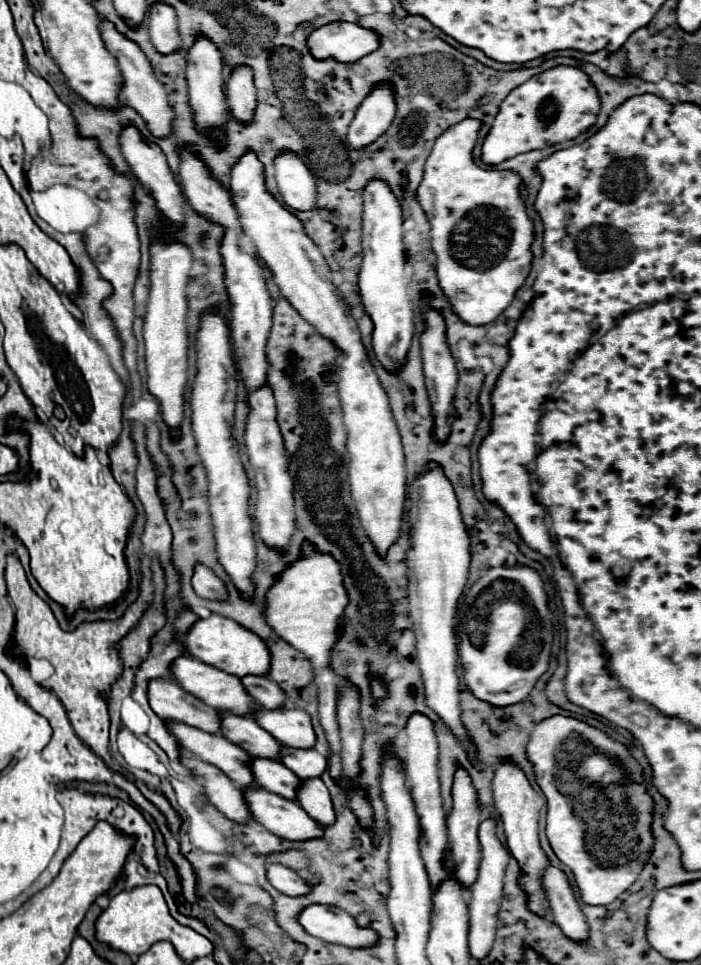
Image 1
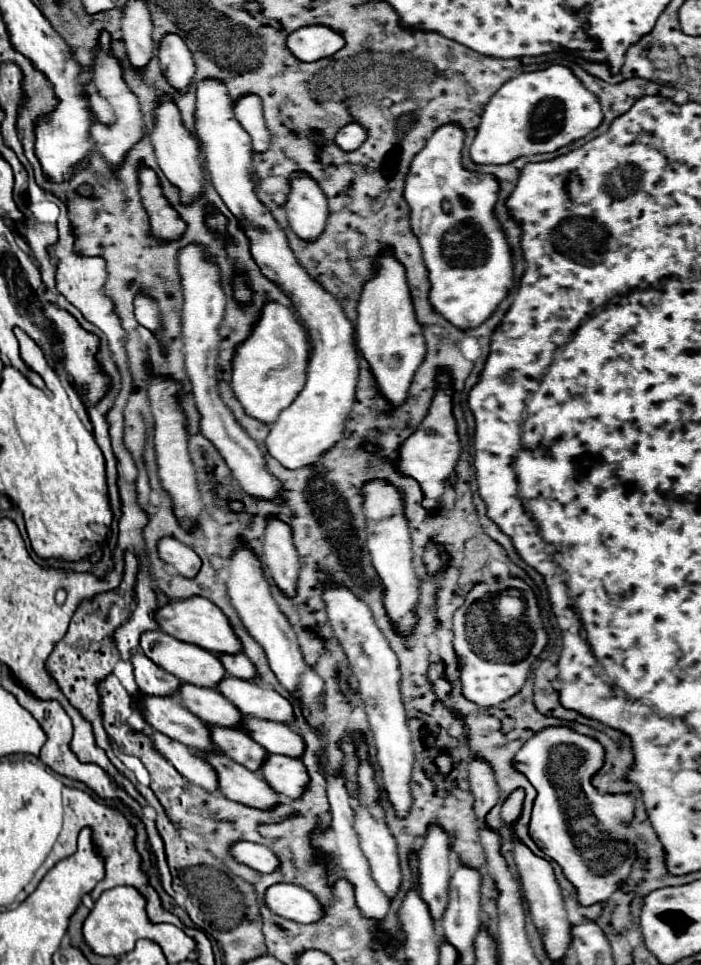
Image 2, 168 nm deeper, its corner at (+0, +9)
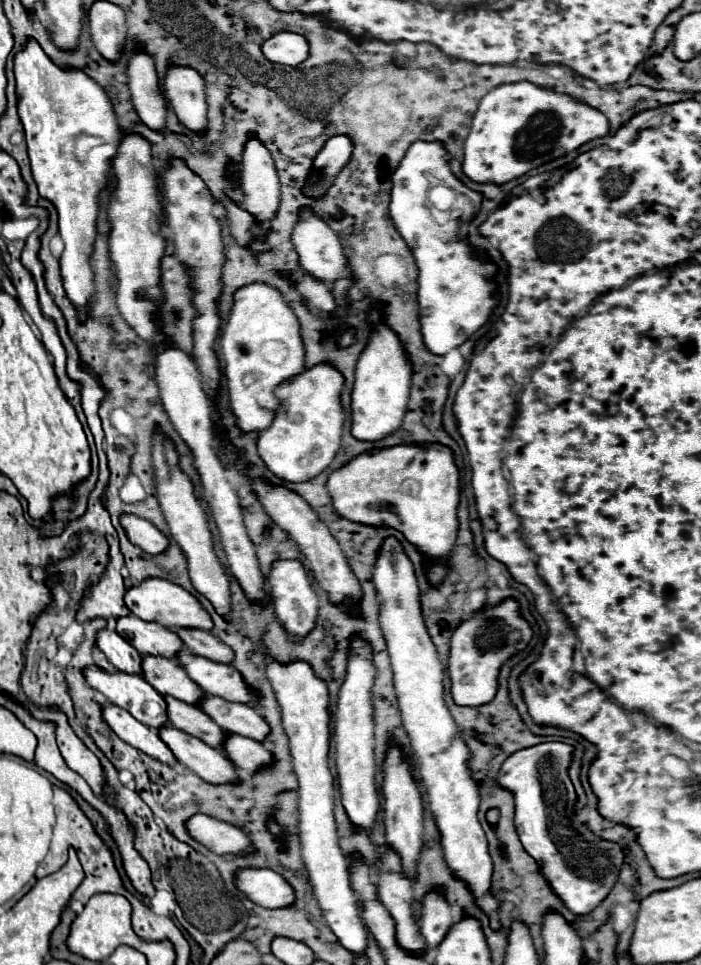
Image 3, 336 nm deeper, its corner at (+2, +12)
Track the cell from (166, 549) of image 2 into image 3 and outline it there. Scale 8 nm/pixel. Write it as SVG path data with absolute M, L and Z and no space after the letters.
M122 514L120 516L120 526L126 532L128 540L134 546L140 546L148 554L160 554L166 550L168 540L166 536L148 520L134 516L134 514Z

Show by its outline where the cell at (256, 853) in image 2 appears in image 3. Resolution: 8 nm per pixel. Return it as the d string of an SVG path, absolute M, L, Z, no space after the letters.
M194 814L186 820L188 834L214 854L248 854L252 844L244 832L208 814Z

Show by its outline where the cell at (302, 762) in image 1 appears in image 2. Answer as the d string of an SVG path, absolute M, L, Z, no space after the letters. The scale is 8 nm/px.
M244 717L244 729L268 753L290 755L290 757L302 757L304 755L306 743L302 739L302 735L298 735L296 731L292 731L284 723L274 723L274 721Z

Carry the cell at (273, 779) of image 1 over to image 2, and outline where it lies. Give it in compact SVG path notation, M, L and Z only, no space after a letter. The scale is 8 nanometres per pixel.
M210 727L210 733L212 741L224 755L248 767L250 771L258 771L258 763L262 763L262 759L266 759L268 755L268 751L262 751L262 747L258 747L258 743L254 743L254 739L250 739L250 735L242 731L226 727Z

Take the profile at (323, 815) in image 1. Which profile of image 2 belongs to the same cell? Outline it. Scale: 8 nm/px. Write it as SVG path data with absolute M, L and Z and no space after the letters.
M268 755L260 773L268 781L268 785L286 801L298 799L298 795L306 791L306 783L310 783L310 775L306 775L304 763L294 757Z

